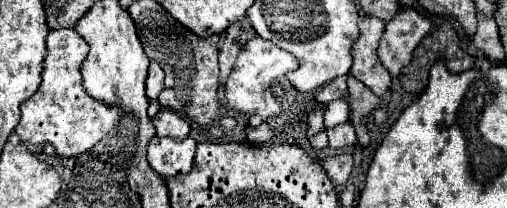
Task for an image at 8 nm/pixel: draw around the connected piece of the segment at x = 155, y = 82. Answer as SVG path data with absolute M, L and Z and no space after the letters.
M150 62L150 72L146 78L146 96L150 100L156 100L162 88L164 88L164 72L158 66L158 62Z

